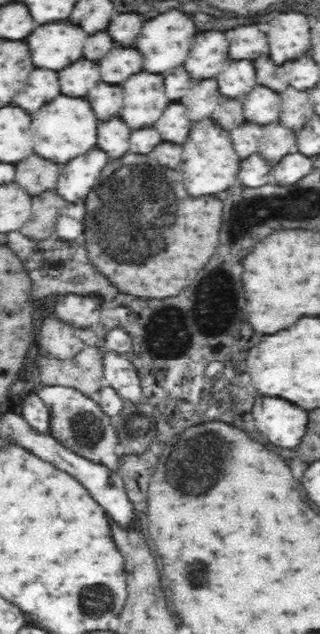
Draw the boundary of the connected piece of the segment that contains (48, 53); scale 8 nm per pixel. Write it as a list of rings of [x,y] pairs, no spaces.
[[[45,24],[27,36],[27,46],[35,66],[61,70],[69,62],[77,62],[83,56],[83,42],[87,34],[79,26],[71,24]]]

